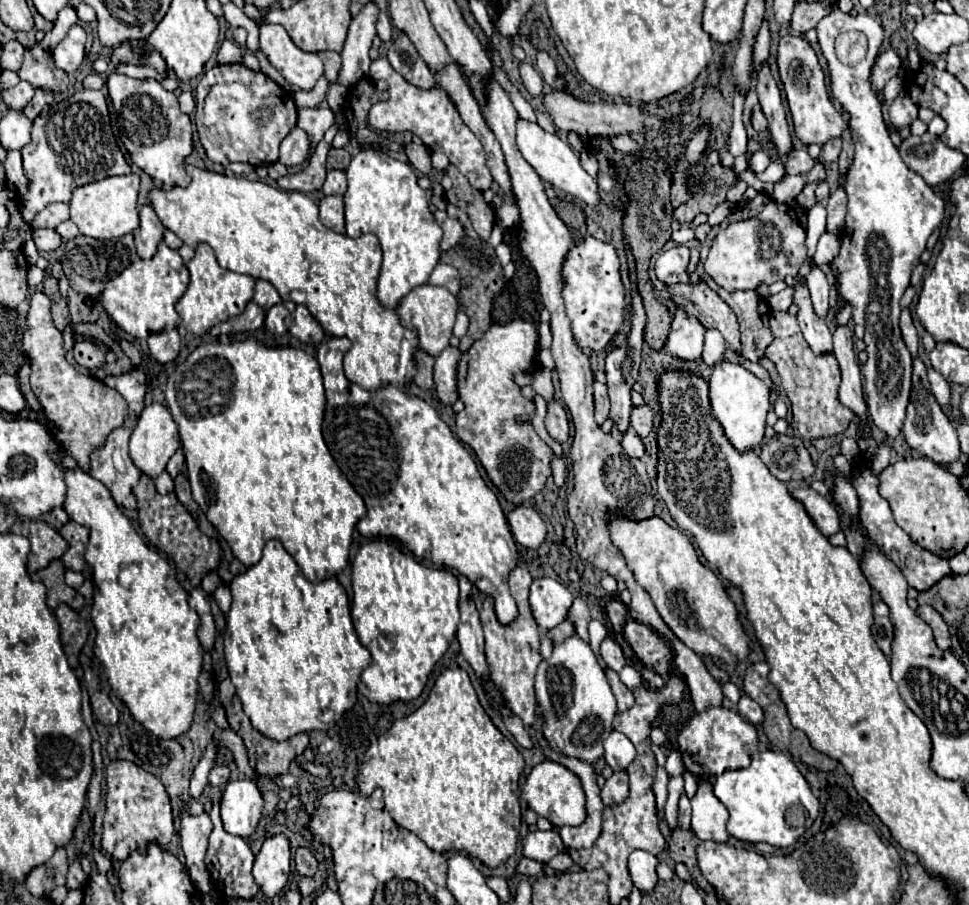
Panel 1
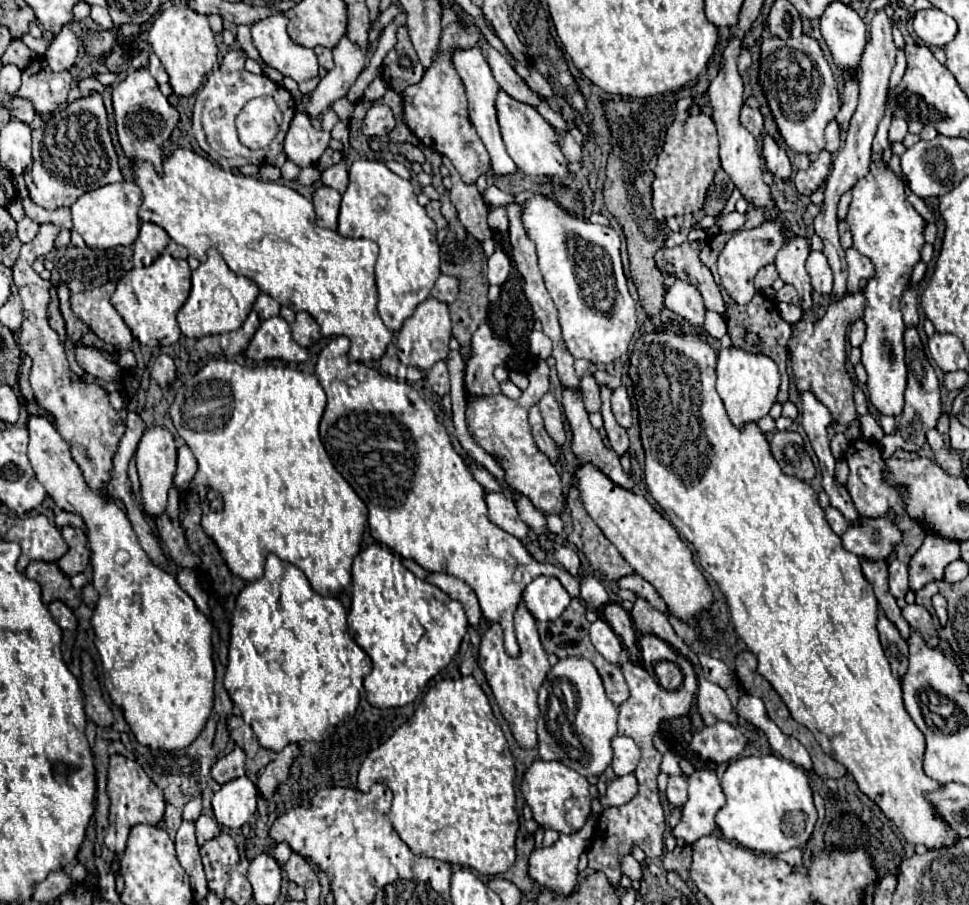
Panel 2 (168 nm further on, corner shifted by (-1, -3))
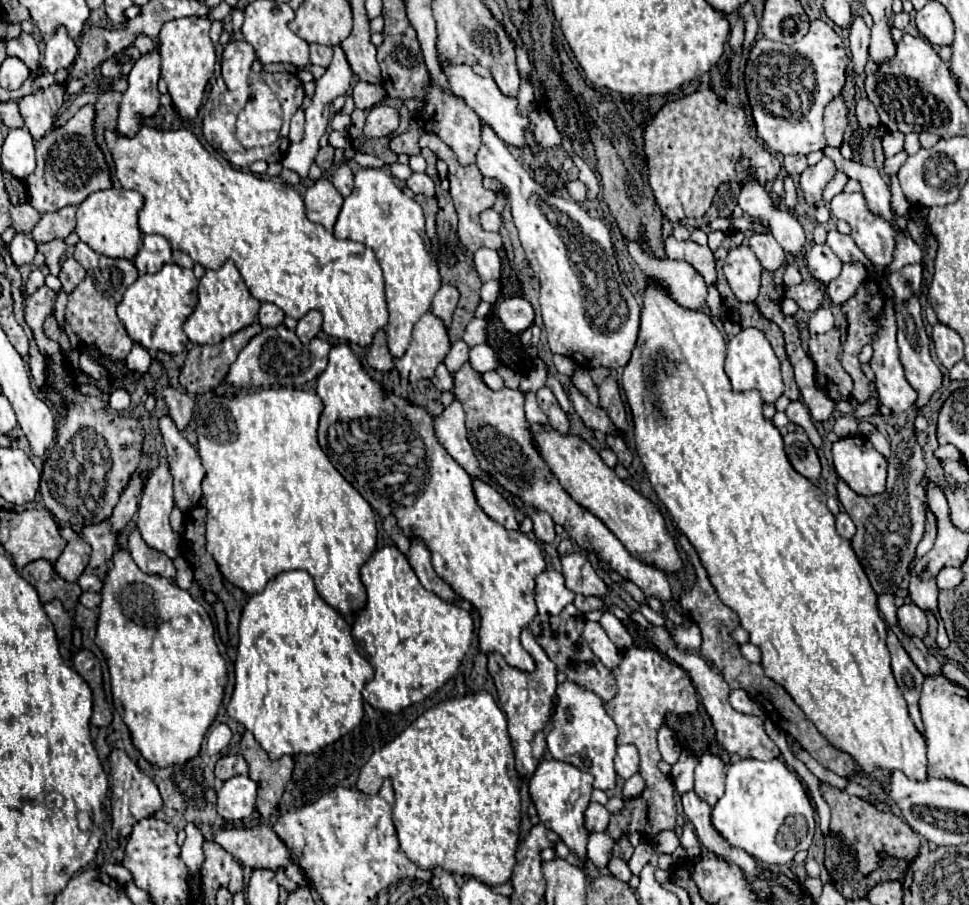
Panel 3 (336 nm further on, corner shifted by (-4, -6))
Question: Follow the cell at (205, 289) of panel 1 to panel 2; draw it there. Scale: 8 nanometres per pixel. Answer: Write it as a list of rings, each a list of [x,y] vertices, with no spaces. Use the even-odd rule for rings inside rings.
[[[208,249],[208,259],[200,263],[196,271],[192,271],[190,297],[178,311],[178,325],[182,333],[192,339],[200,339],[206,335],[216,335],[216,333],[230,333],[244,323],[258,293],[260,289],[252,279],[230,271],[224,259],[218,255],[218,251]]]

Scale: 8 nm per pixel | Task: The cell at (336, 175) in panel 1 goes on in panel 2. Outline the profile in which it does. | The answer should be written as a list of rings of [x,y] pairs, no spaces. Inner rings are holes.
[[[338,163],[338,165],[328,167],[322,173],[322,185],[332,187],[338,193],[344,193],[346,187],[348,187],[348,169],[346,169],[346,163]]]

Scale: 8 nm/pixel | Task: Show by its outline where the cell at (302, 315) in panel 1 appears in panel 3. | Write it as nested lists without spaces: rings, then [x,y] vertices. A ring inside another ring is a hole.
[[[311,310],[311,312],[307,312],[301,320],[299,320],[299,324],[297,324],[297,336],[299,336],[299,340],[303,342],[303,344],[309,344],[317,334],[319,334],[319,330],[321,330],[321,312],[319,310]]]

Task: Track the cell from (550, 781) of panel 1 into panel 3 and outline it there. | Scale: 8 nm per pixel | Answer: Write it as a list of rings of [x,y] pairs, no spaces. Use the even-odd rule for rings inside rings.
[[[543,760],[533,778],[529,780],[529,792],[531,792],[531,798],[537,806],[537,814],[541,818],[541,822],[557,832],[557,836],[561,836],[561,840],[567,844],[567,848],[577,856],[579,860],[579,868],[585,866],[585,860],[587,860],[587,830],[583,826],[583,812],[591,800],[591,792],[593,792],[593,776],[589,772],[581,772],[579,768],[575,768],[573,764],[567,764],[567,762],[559,762],[559,760]],[[577,792],[579,798],[575,802],[569,800],[569,796]]]

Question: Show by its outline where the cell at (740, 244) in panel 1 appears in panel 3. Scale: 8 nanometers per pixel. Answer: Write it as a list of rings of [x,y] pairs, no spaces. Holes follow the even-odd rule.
[[[741,244],[739,248],[731,250],[723,272],[725,278],[733,290],[733,294],[741,302],[753,302],[759,294],[759,284],[761,284],[761,264],[757,256],[751,252],[747,244]]]

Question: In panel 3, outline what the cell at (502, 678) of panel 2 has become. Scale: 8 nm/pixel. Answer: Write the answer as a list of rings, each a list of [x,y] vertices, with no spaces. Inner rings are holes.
[[[523,630],[521,644],[525,644],[525,650],[531,654],[531,658],[537,664],[537,670],[533,674],[527,674],[509,666],[501,654],[489,654],[489,672],[497,686],[497,702],[509,720],[509,736],[511,736],[511,744],[515,750],[517,772],[523,778],[531,778],[537,764],[541,762],[545,754],[545,748],[547,748],[545,736],[549,734],[549,728],[553,728],[549,720],[551,720],[551,708],[553,708],[553,698],[555,698],[555,688],[557,688],[557,678],[555,678],[557,668],[545,656],[543,648],[533,640],[529,630]],[[533,684],[539,684],[539,686],[533,686]]]

